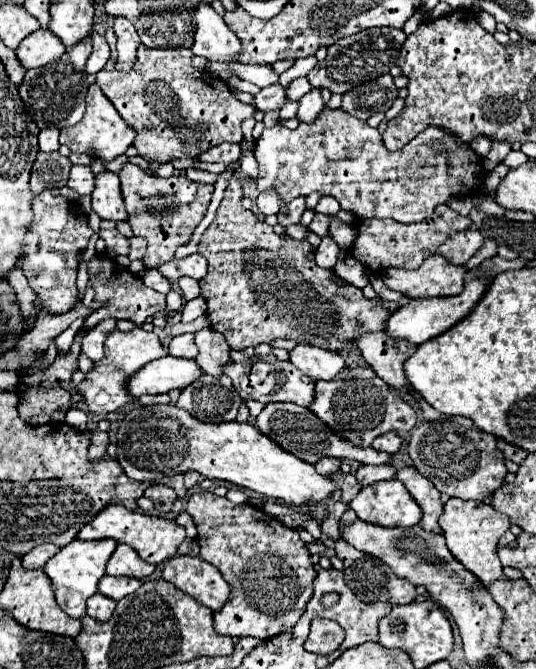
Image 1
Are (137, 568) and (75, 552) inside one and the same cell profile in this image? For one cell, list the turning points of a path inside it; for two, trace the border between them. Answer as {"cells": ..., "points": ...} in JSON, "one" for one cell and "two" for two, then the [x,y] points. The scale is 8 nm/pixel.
{"cells":"two","points":[[106,575],[106,567],[109,558],[111,558],[111,556],[113,555],[113,552],[117,547],[117,543]]}

